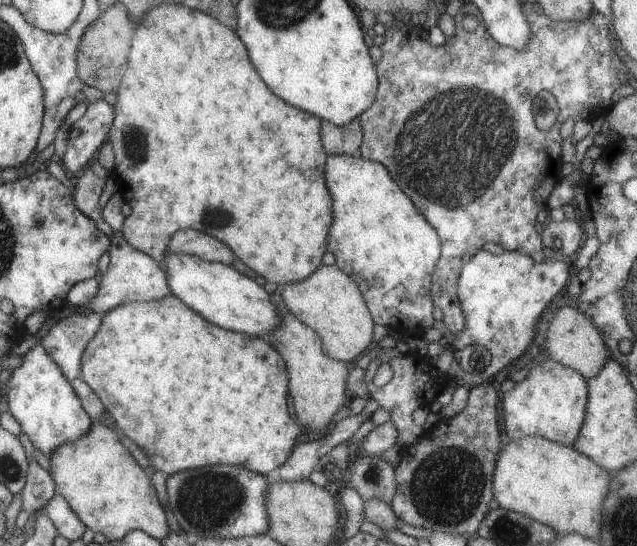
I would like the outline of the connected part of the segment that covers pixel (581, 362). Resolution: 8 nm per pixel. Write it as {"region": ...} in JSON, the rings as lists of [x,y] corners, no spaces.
{"region":[[[560,308],[554,312],[545,332],[546,352],[550,359],[581,374],[585,380],[596,376],[610,354],[592,321],[577,308]]]}

